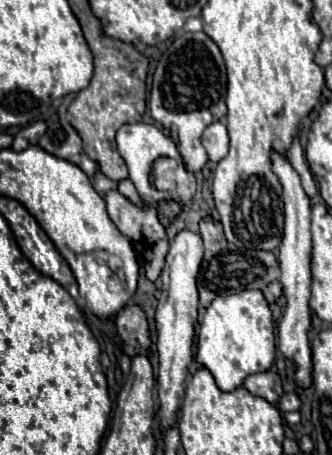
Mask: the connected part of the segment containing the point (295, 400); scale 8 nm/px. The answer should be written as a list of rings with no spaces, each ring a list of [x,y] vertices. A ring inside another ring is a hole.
[[[285,394],[278,402],[278,409],[283,413],[289,412],[289,410],[299,410],[299,406],[301,406],[301,400],[297,394]]]

